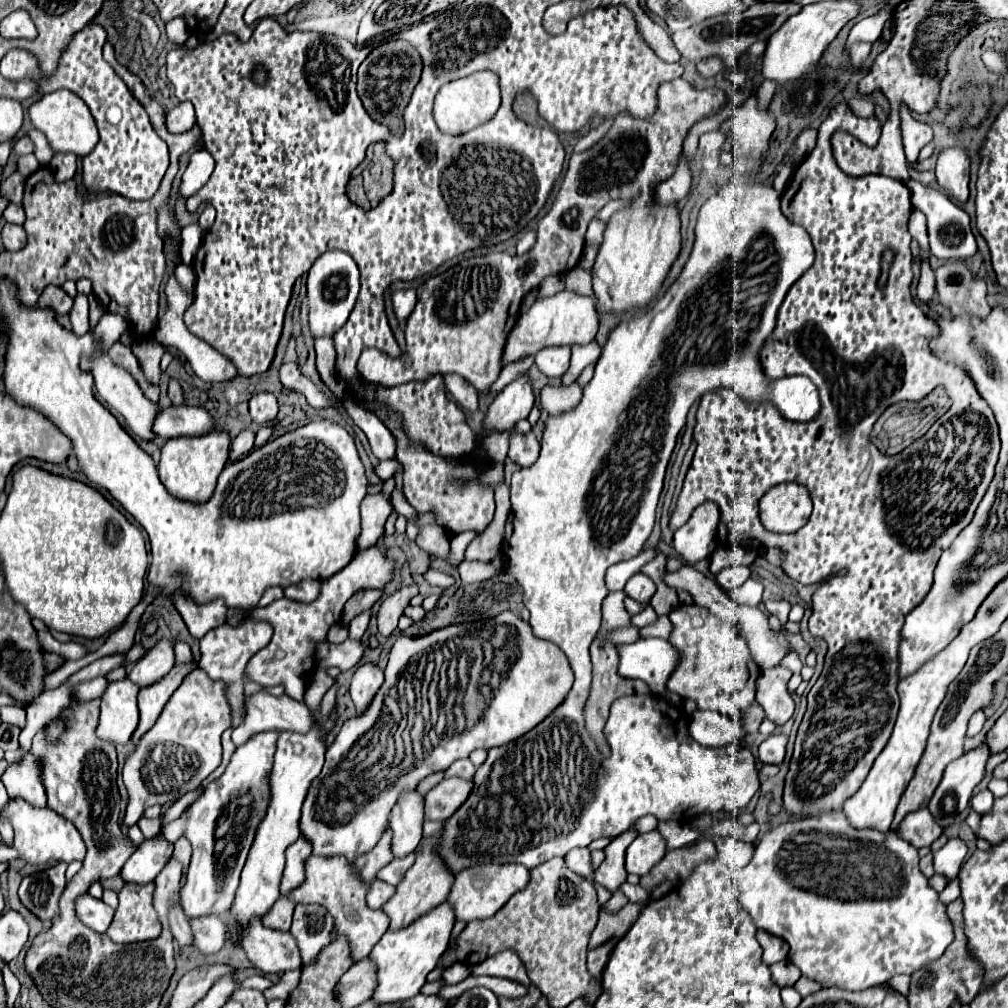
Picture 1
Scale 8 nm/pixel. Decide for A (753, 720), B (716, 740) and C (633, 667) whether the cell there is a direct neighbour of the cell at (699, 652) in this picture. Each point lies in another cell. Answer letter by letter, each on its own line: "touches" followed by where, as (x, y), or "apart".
A: touches (743, 711)
B: touches (719, 712)
C: touches (677, 665)

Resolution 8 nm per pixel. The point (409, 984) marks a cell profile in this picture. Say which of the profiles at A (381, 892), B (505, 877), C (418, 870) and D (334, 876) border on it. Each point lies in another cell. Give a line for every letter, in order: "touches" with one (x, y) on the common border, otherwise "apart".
A: apart
B: touches (452, 909)
C: touches (417, 917)
D: touches (376, 942)

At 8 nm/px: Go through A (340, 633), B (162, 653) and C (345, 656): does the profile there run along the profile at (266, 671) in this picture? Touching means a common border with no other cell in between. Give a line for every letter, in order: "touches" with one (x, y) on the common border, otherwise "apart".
A: touches (330, 626)
B: apart
C: touches (315, 649)

